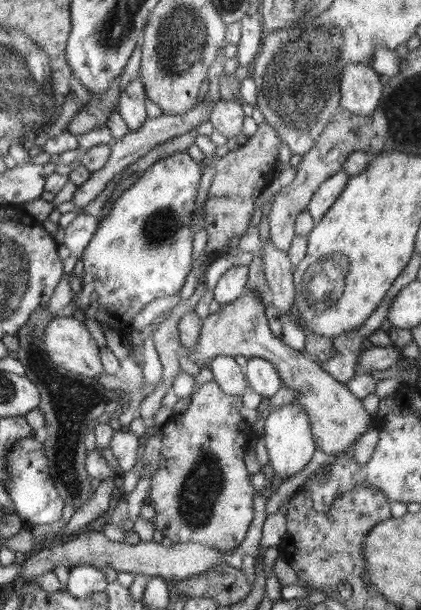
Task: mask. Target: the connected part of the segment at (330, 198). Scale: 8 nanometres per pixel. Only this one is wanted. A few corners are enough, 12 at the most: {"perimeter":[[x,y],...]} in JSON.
{"perimeter":[[341,170],[317,187],[307,209],[316,223],[351,176]]}

